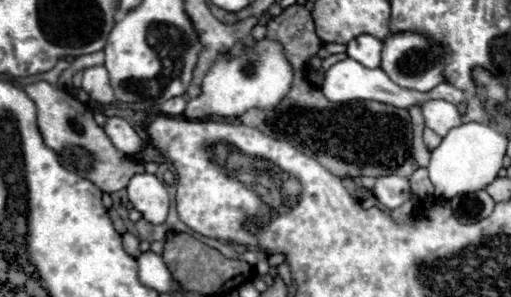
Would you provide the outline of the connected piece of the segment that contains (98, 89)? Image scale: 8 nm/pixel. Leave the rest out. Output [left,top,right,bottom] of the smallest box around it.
[82,66,116,104]

